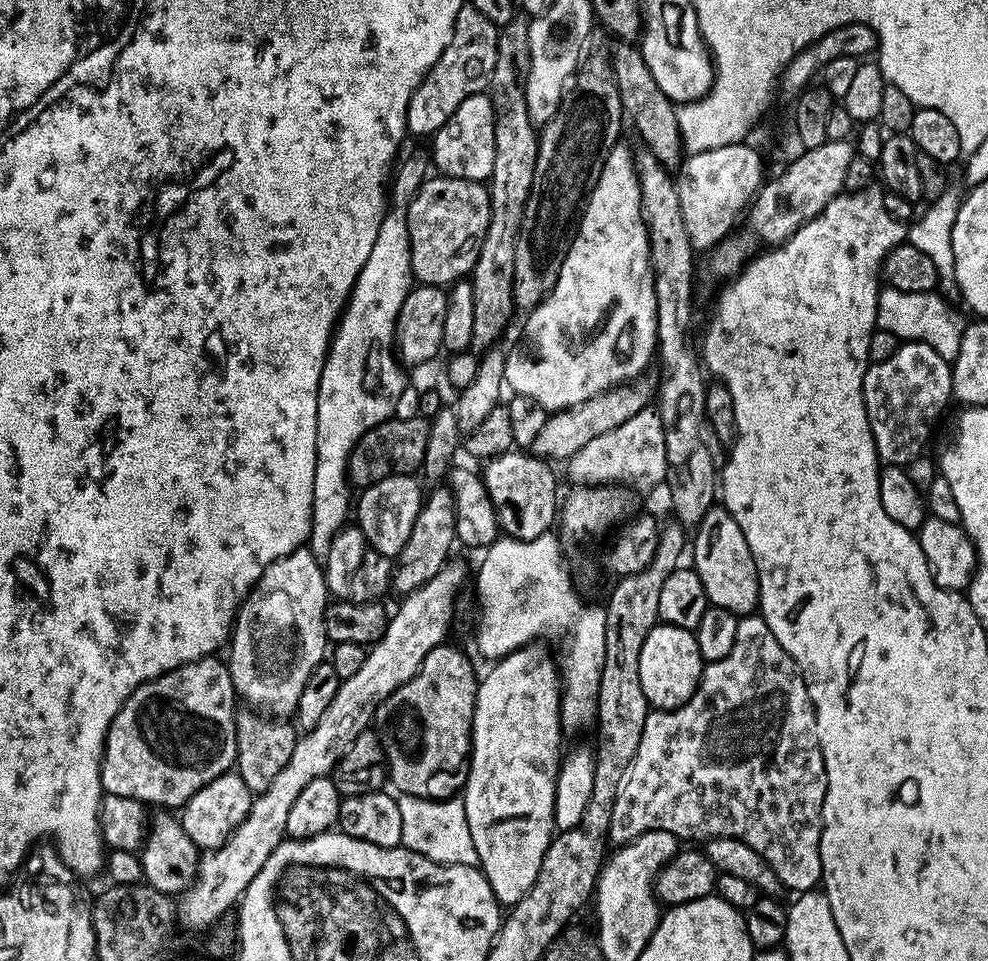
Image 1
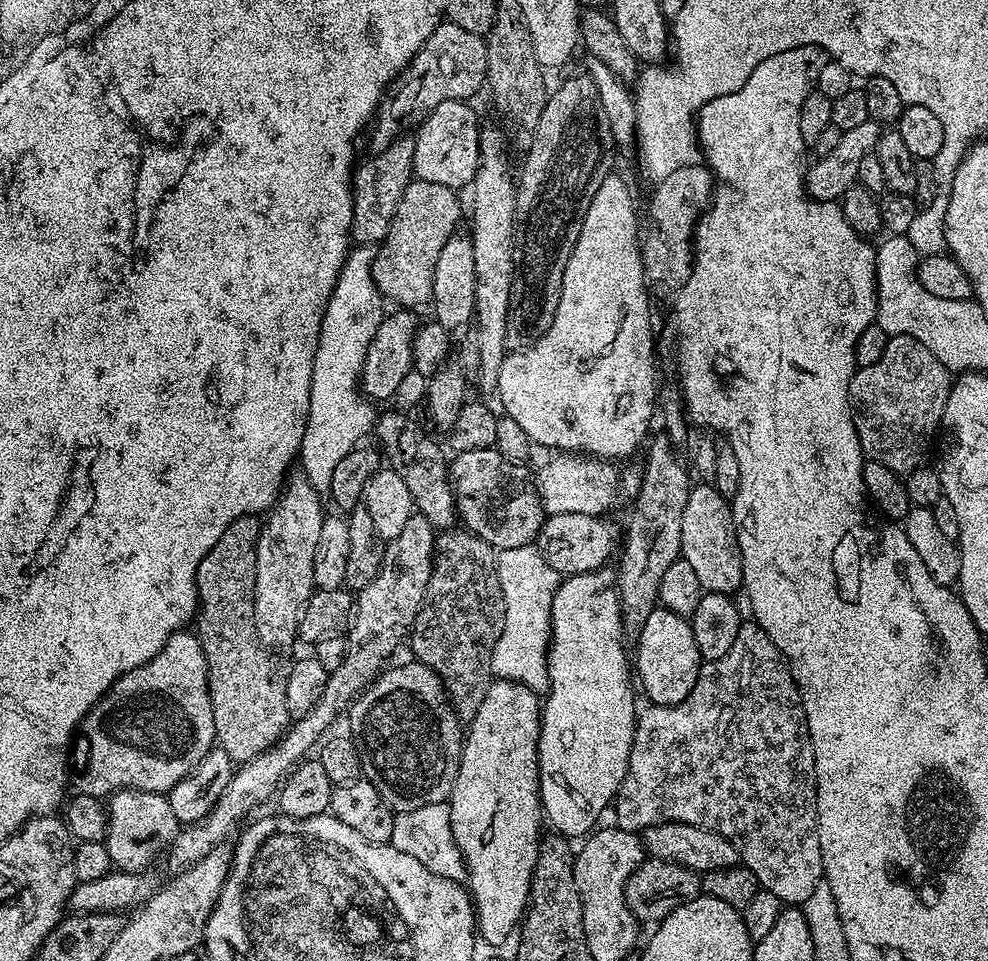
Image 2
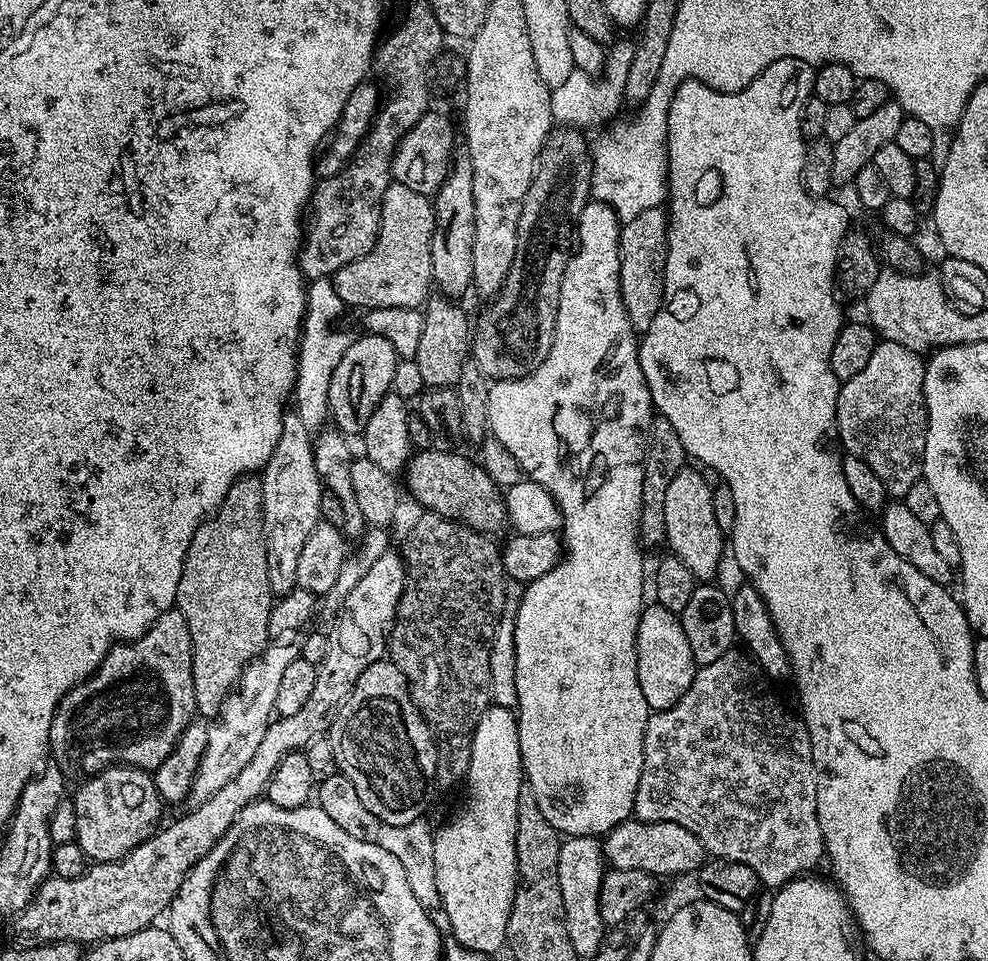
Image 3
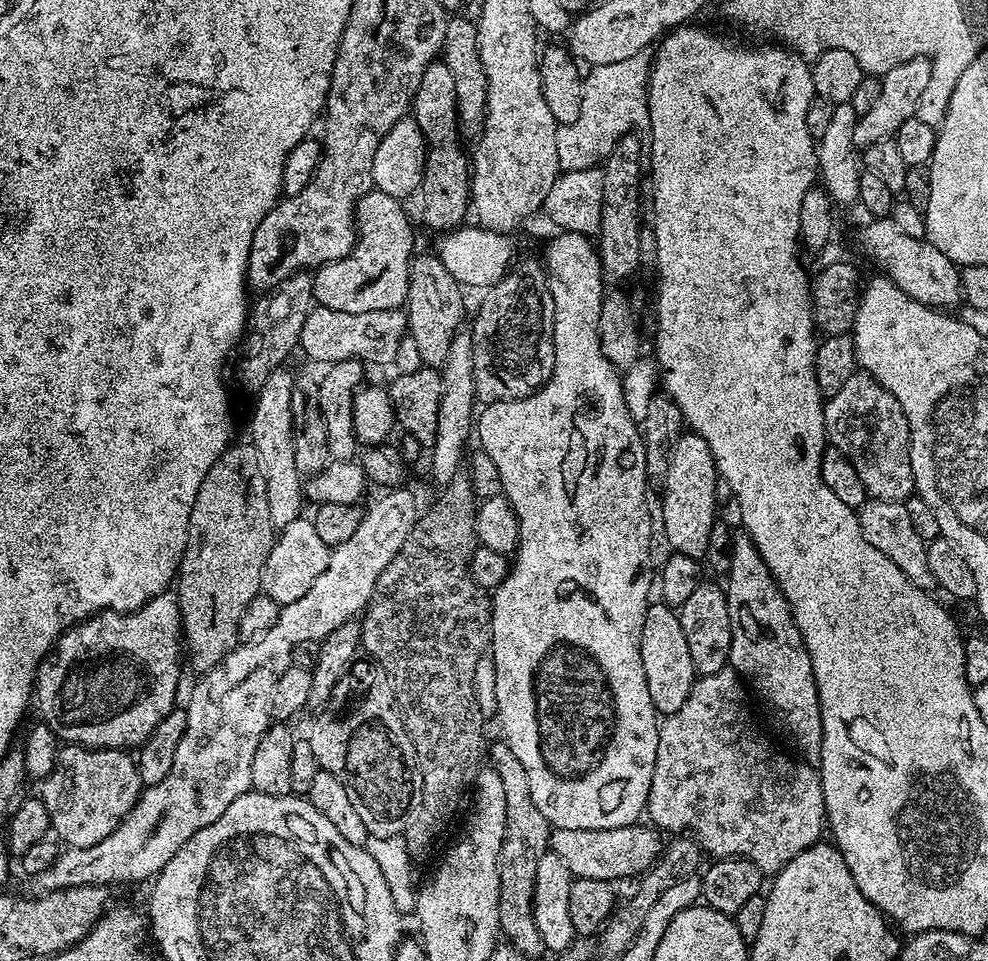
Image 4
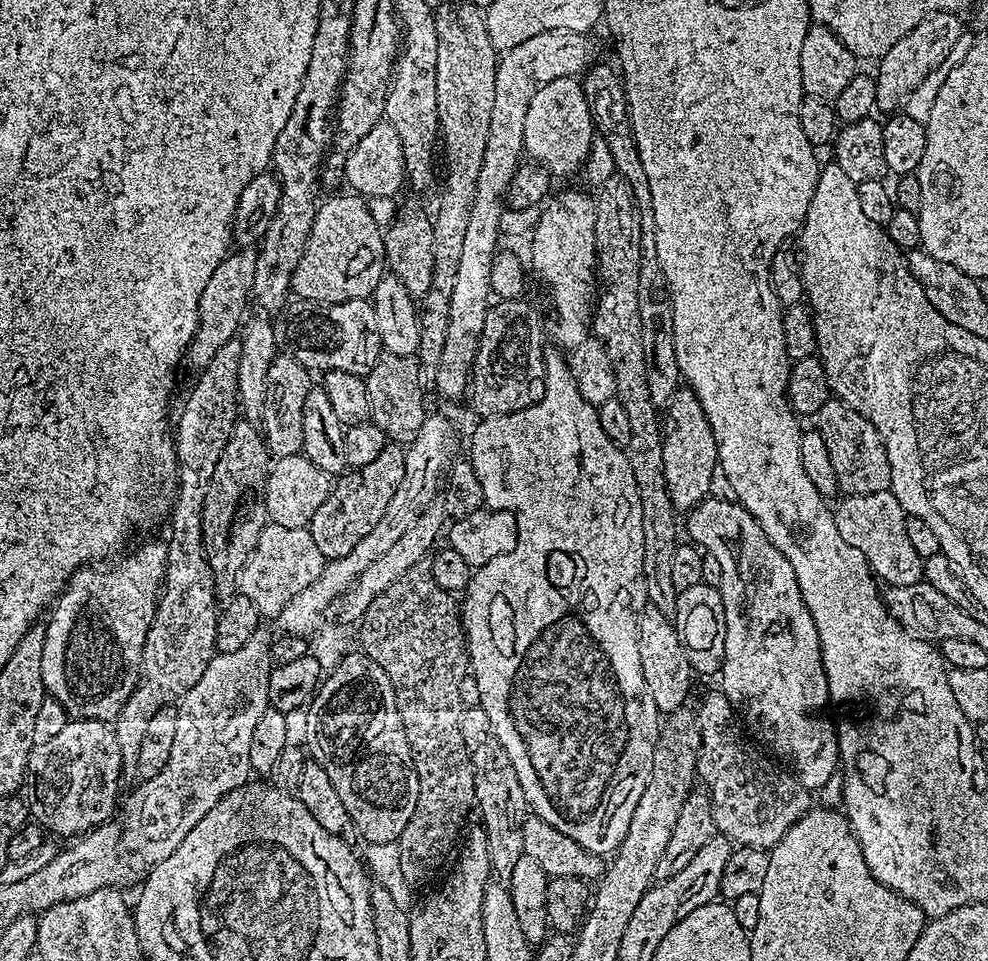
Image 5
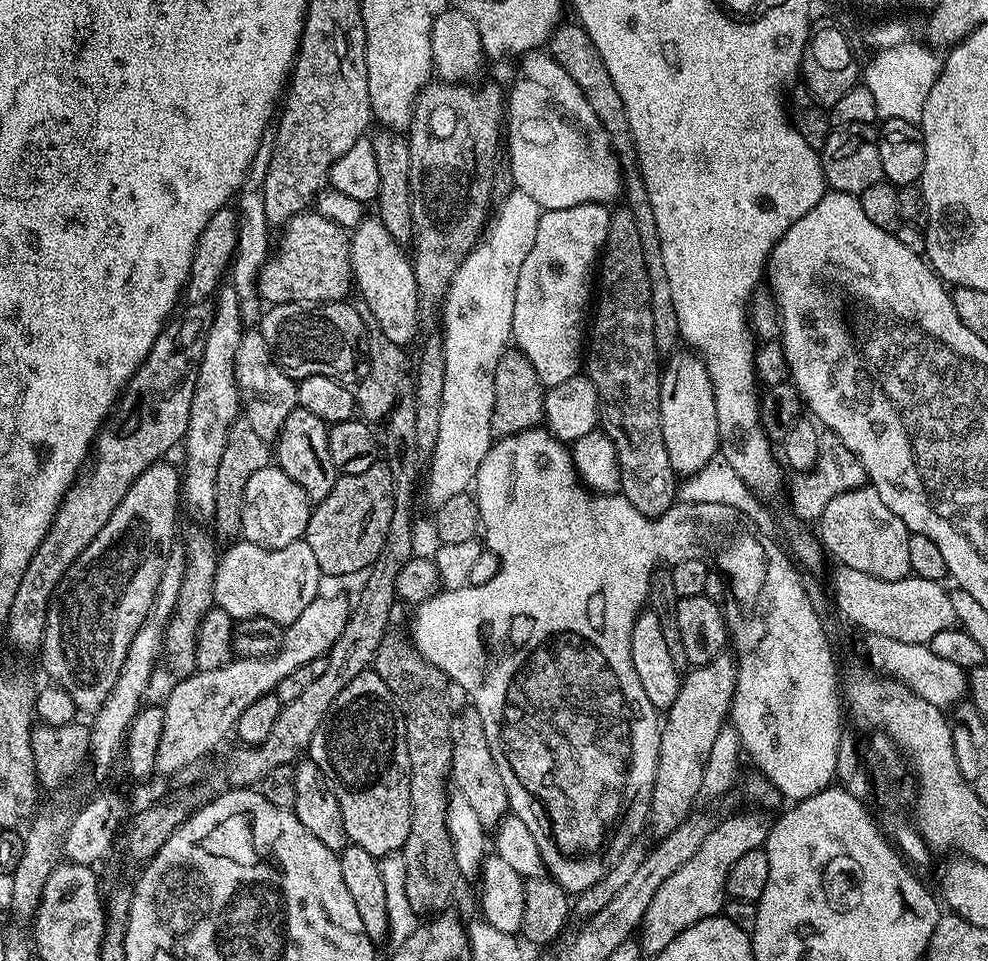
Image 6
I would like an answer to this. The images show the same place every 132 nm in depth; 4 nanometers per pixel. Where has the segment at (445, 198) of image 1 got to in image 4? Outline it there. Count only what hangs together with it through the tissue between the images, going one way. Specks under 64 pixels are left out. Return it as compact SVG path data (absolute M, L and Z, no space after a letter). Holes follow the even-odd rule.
M370 191L358 202L356 207L356 244L346 254L346 258L335 260L315 269L312 280L312 296L322 308L342 310L342 314L366 314L370 310L390 310L400 308L408 299L408 275L412 265L412 224L404 213L397 197Z

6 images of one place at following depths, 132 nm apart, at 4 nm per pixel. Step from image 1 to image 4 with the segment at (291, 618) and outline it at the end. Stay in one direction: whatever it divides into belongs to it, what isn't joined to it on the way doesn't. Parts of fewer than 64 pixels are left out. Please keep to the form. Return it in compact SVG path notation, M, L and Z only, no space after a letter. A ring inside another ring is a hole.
M277 370L266 378L259 392L255 393L256 405L252 408L252 436L251 444L258 450L258 459L262 461L262 474L266 478L266 502L270 502L270 522L272 527L279 530L290 522L301 519L306 503L304 484L298 466L294 466L294 438L292 437L292 386L293 373Z

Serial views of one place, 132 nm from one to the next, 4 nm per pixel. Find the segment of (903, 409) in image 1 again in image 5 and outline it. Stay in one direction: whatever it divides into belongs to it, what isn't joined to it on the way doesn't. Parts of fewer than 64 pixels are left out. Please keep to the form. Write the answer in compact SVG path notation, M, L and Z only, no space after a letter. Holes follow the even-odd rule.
M831 403L822 406L818 413L818 431L826 442L826 450L830 450L830 458L834 465L834 472L838 478L840 492L844 496L865 496L866 494L878 494L886 492L892 486L892 470L888 461L888 451L884 448L884 442L876 432L876 427L871 424L860 412L851 410L840 410L844 412L832 412L834 410Z

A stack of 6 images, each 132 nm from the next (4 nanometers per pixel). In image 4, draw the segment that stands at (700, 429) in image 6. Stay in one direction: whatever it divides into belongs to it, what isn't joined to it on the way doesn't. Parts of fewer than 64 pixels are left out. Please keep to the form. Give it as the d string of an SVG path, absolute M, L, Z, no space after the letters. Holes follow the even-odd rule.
M685 431L676 440L670 454L670 466L666 470L662 487L664 501L660 504L660 520L664 523L664 536L672 552L704 558L707 554L710 528L718 520L716 507L716 463L710 454L710 446L695 432Z

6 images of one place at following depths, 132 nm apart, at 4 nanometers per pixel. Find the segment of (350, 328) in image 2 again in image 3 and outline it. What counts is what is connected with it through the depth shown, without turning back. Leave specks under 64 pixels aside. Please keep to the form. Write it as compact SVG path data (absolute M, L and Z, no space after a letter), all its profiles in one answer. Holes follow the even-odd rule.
M331 279L313 280L307 285L307 289L308 309L304 311L304 329L300 331L300 352L296 356L294 411L298 418L302 418L306 430L316 434L325 427L324 423L329 423L330 378L334 378L334 370L338 367L338 362L342 362L342 354L346 354L350 336L335 328L336 319L346 312L346 306L342 298L338 298L338 290L332 285Z

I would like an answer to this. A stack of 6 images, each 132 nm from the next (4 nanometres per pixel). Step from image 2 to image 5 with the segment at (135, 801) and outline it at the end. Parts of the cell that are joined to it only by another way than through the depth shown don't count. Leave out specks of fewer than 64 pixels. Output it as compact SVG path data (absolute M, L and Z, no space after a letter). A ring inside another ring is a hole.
M69 719L62 734L54 734L50 742L37 744L28 759L30 788L32 784L32 796L36 799L36 805L31 805L30 812L34 820L36 816L35 823L41 829L49 828L56 836L72 836L71 838L79 838L93 828L109 823L116 812L116 799L120 796L120 772L124 771L122 750L118 750L116 729L111 723Z

